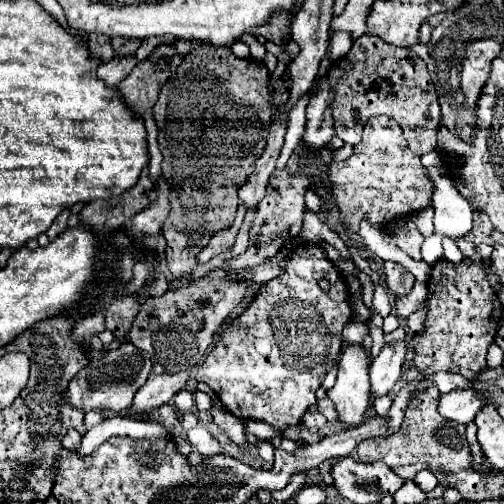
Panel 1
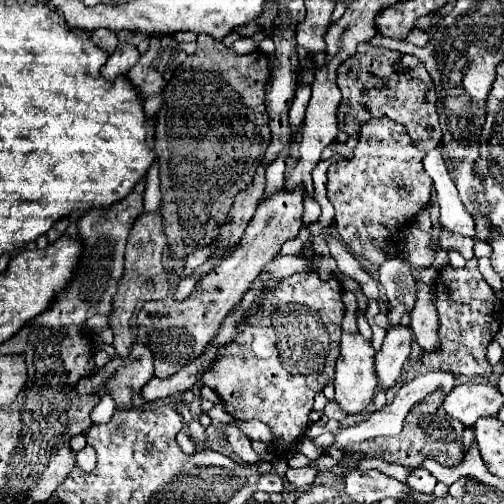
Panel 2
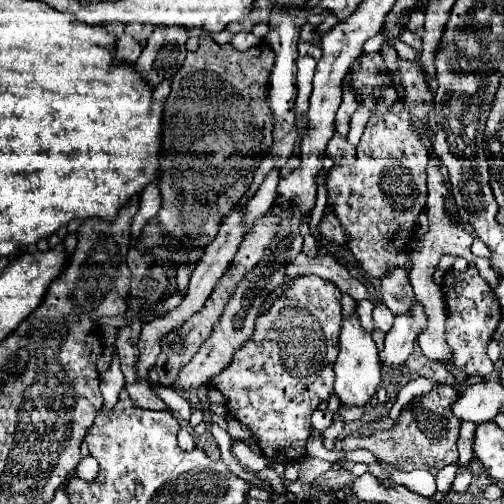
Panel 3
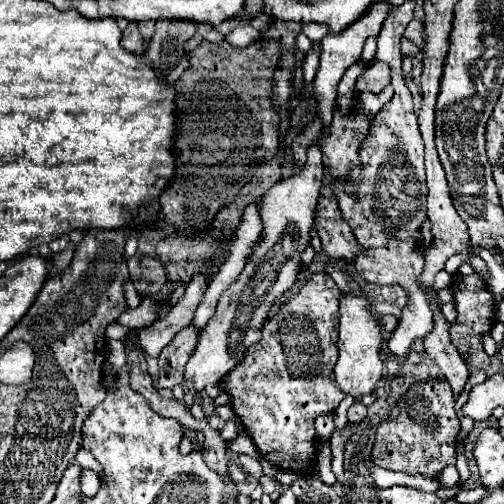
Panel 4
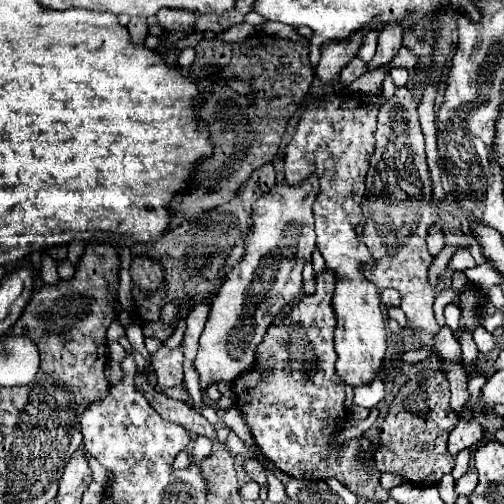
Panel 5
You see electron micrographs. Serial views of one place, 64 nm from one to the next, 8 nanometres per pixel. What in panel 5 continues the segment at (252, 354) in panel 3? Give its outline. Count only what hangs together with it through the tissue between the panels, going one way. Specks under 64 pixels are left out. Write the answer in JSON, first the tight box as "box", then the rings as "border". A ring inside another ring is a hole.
{"box":[232,272,388,502],"border":[[[332,272],[316,274],[316,292],[302,294],[302,298],[292,304],[290,312],[268,328],[268,334],[256,348],[256,364],[232,380],[232,390],[256,446],[278,470],[292,478],[308,480],[334,476],[346,482],[348,490],[356,496],[384,502],[388,490],[380,488],[380,470],[374,460],[362,462],[362,458],[358,458],[360,452],[368,448],[368,442],[350,440],[340,456],[334,456],[330,438],[322,428],[324,420],[336,424],[344,418],[344,384],[340,384],[334,372],[334,288],[336,278]]]}

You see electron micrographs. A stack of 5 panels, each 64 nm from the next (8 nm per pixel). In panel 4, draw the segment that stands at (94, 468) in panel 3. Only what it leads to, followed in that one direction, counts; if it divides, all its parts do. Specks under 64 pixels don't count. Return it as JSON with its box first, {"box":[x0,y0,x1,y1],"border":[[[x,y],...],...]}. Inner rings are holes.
{"box":[82,468,100,496],"border":[[[82,468],[82,494],[86,496],[94,496],[96,494],[96,488],[100,486],[100,476],[94,472],[94,470]]]}

